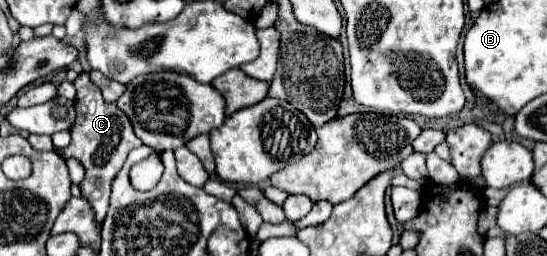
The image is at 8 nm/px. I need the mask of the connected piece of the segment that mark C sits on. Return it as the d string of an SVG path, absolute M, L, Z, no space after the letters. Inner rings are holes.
M81 73L75 79L73 85L77 89L77 97L75 97L77 117L75 117L75 123L71 127L71 143L69 143L69 147L65 147L57 153L63 155L63 159L75 157L83 163L85 179L79 185L81 195L91 201L97 221L103 223L105 213L107 213L107 205L109 205L113 177L123 167L123 163L127 159L127 153L135 147L141 147L143 143L133 133L133 125L129 123L129 117L117 107L117 103L105 103L103 101L101 89L89 79L89 73Z

